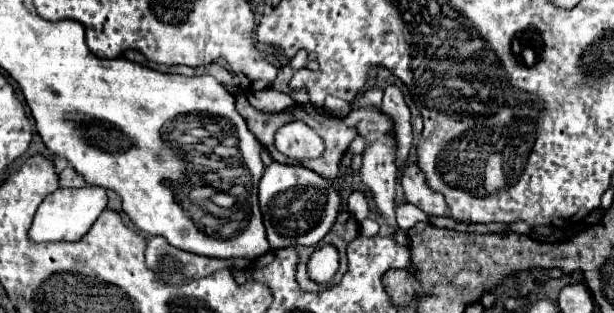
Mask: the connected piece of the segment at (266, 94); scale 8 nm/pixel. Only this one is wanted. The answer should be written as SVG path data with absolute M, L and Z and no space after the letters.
M273 89L247 93L247 99L249 99L249 103L253 107L257 107L257 109L261 109L265 113L279 113L279 111L285 111L285 109L295 105L295 101L289 95L273 91Z

